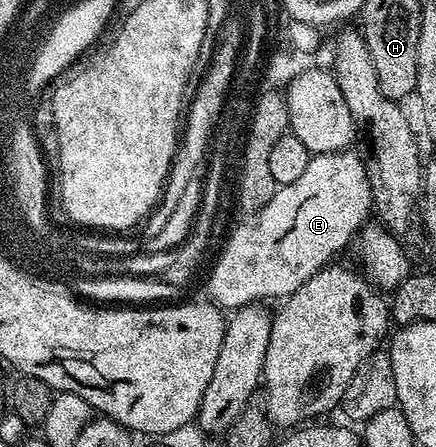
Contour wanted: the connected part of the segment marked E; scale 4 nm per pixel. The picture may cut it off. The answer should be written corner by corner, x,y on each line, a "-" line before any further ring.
353,152
313,155
296,181
279,185
274,198
254,218
233,230
208,276
211,303
235,310
267,301
267,296
286,298
318,270
327,268
351,240
353,243
357,239
373,207
368,170
363,159

